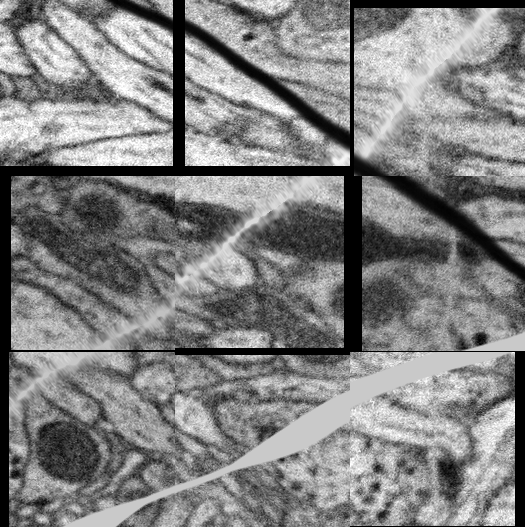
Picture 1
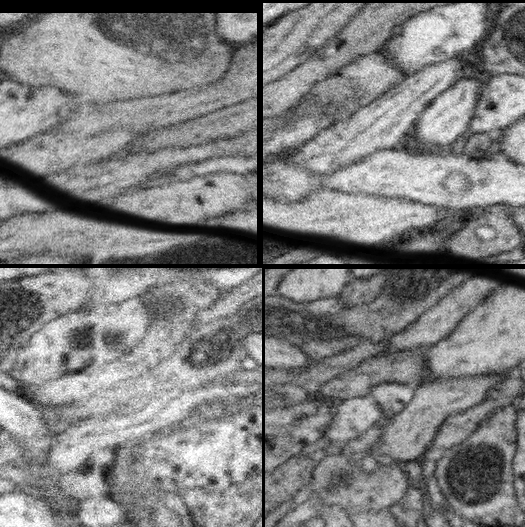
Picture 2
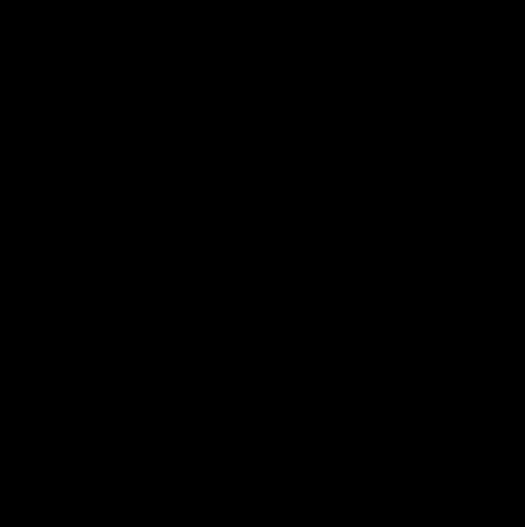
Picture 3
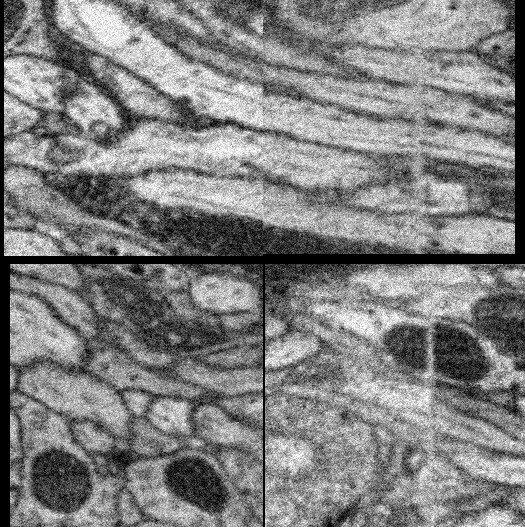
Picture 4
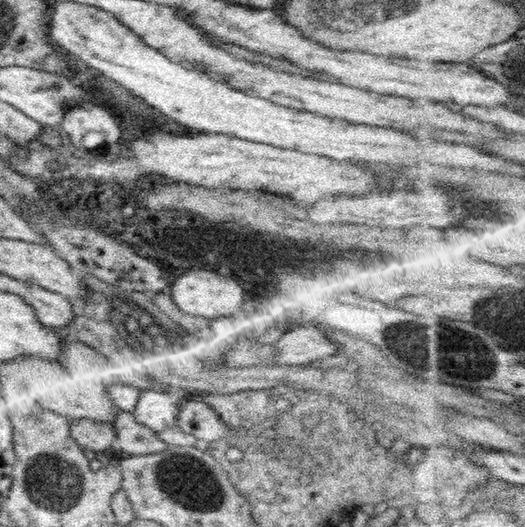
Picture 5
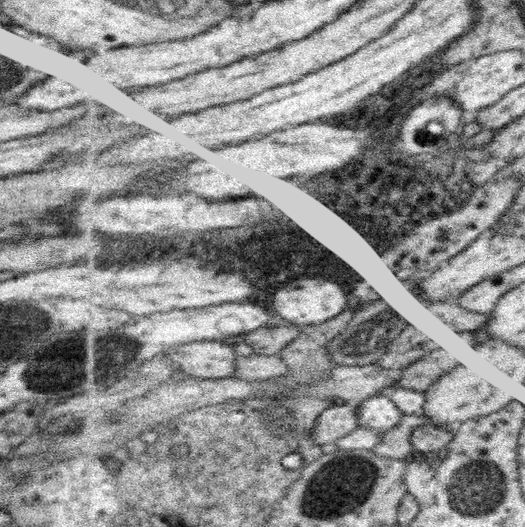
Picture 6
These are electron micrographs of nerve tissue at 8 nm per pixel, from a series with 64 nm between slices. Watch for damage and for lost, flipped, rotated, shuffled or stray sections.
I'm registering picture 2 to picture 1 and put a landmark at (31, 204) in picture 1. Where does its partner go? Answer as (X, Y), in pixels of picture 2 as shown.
(491, 248)

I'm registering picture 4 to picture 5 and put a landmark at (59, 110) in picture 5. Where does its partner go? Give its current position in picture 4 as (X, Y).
(67, 100)

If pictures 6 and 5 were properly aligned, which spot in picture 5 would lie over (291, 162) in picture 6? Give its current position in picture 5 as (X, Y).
(234, 174)

